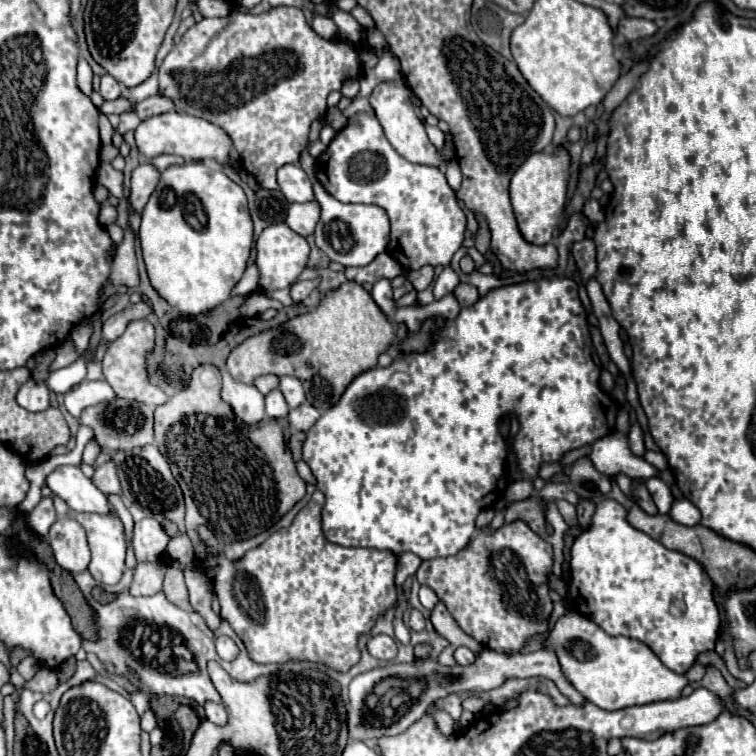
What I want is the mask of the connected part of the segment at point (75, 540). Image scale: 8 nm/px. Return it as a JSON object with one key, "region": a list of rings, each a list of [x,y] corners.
{"region":[[[61,518],[51,526],[47,538],[61,568],[69,570],[71,574],[81,574],[89,568],[89,546],[85,540],[85,530],[79,522],[73,518]]]}

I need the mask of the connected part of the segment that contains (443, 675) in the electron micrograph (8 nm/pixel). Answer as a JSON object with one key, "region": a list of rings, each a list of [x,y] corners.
{"region":[[[483,648],[477,654],[477,660],[469,666],[443,666],[435,660],[415,660],[415,662],[401,662],[401,664],[387,664],[383,668],[369,670],[359,674],[349,684],[349,702],[347,702],[347,728],[349,738],[353,740],[369,740],[369,738],[383,738],[383,736],[397,736],[403,734],[411,724],[427,714],[429,708],[437,706],[443,698],[457,692],[487,692],[499,688],[505,680],[511,678],[531,678],[531,676],[545,676],[557,684],[561,694],[565,694],[571,704],[583,706],[585,698],[563,678],[559,662],[551,650],[537,650],[531,654],[501,654],[491,648]]]}

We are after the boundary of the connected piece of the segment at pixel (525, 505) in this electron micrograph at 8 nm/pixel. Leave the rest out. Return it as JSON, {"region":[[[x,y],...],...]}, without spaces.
{"region":[[[533,496],[523,502],[515,502],[505,512],[505,524],[511,524],[515,520],[525,522],[533,532],[539,536],[545,536],[545,502],[539,496]]]}

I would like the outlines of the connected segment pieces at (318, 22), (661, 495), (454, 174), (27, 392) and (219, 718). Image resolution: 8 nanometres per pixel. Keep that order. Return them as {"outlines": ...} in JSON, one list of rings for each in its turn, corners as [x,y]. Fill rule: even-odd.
{"outlines":[[[[313,14],[313,22],[311,22],[313,30],[317,30],[317,34],[321,34],[323,38],[337,38],[339,32],[337,32],[337,26],[331,22],[329,16],[323,16],[323,14]]],[[[649,478],[645,482],[645,486],[647,486],[647,490],[649,490],[649,494],[651,494],[651,498],[653,498],[653,502],[655,502],[657,510],[659,510],[659,514],[667,514],[671,510],[671,504],[673,504],[673,496],[671,496],[669,486],[659,478]]],[[[451,162],[445,166],[445,176],[447,176],[447,182],[453,190],[457,190],[461,186],[461,170],[459,170],[457,162]]],[[[29,378],[17,392],[17,402],[29,412],[41,412],[49,406],[49,390],[45,382]]],[[[207,702],[205,704],[205,714],[207,714],[207,720],[217,724],[217,726],[227,726],[229,724],[229,716],[227,716],[227,710],[219,704],[213,704],[213,702]]]]}

